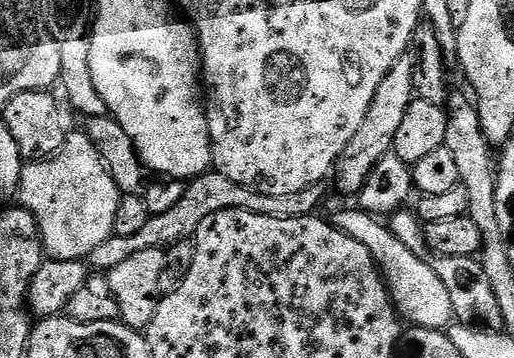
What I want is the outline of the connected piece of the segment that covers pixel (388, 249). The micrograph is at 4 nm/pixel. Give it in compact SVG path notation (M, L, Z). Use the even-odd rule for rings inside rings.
M361 209L354 211L338 211L332 215L334 226L340 228L344 233L356 237L368 253L378 263L378 270L386 281L386 287L390 291L390 298L393 299L395 308L407 324L415 327L427 327L432 333L438 333L441 329L449 328L454 319L452 309L452 297L448 297L448 289L444 289L444 281L436 277L429 262L423 256L412 253L400 237L391 233L385 222L379 221L375 216L368 214Z

